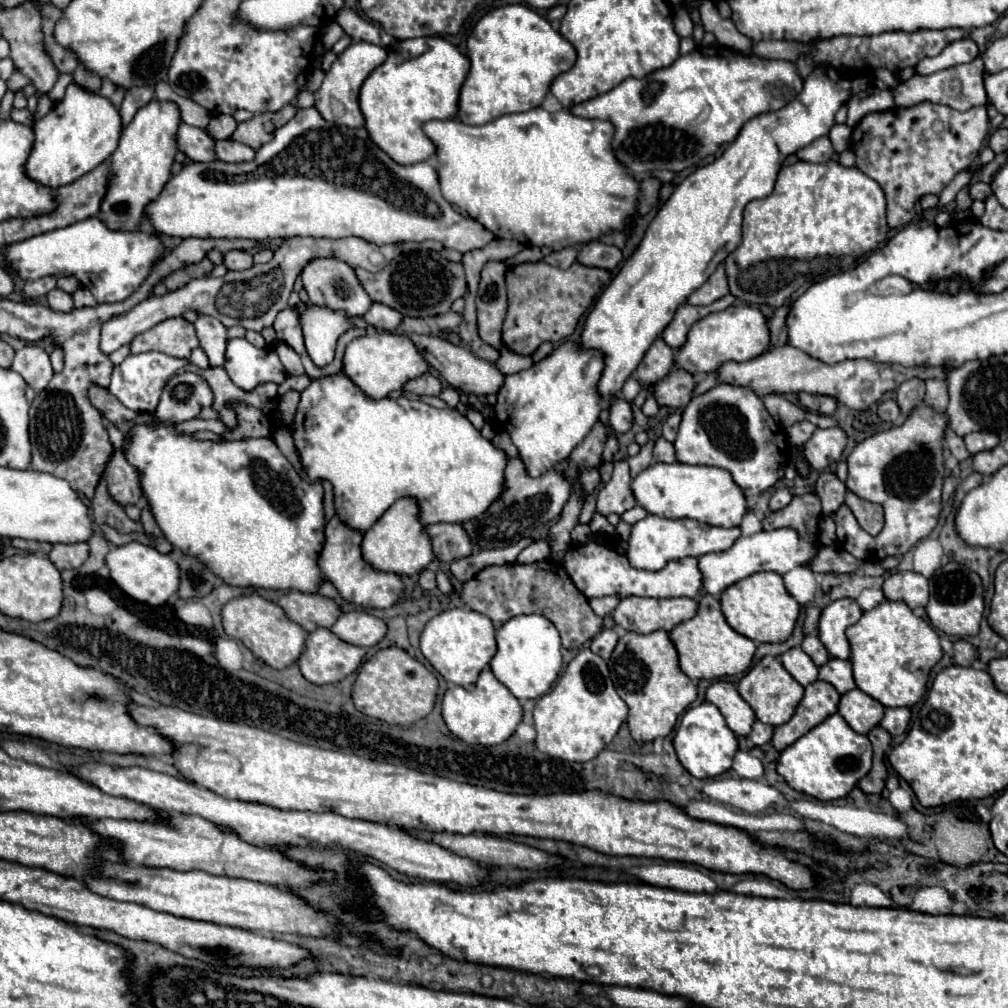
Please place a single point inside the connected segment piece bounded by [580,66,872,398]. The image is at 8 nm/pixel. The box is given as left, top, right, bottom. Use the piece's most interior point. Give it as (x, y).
(699, 225)

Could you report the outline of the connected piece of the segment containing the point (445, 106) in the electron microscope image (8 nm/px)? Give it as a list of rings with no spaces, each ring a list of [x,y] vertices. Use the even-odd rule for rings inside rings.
[[[428,36],[428,38],[410,38],[400,40],[388,50],[388,58],[382,66],[378,66],[362,84],[360,88],[360,110],[364,114],[364,128],[368,130],[372,142],[382,148],[392,160],[398,164],[416,164],[422,160],[428,160],[436,146],[432,140],[422,132],[422,124],[434,118],[446,120],[452,118],[458,110],[458,92],[460,86],[468,74],[470,62],[466,56],[462,56],[450,42],[446,42],[440,36]]]

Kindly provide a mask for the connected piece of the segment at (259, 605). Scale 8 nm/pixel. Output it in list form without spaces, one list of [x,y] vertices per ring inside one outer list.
[[[256,592],[232,598],[222,608],[222,626],[230,638],[240,640],[256,658],[262,658],[268,666],[276,670],[294,664],[304,648],[306,632],[296,622],[288,620],[284,610],[278,604],[264,600]]]

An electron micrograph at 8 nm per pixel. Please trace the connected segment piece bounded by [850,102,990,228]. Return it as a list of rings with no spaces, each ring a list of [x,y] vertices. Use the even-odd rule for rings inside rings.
[[[922,102],[910,108],[892,108],[886,112],[866,114],[852,130],[850,150],[856,154],[856,168],[876,180],[886,194],[886,220],[890,228],[906,226],[914,218],[914,204],[926,194],[940,194],[944,186],[960,172],[972,166],[978,150],[988,134],[986,106],[976,106],[966,112],[958,112],[948,106]]]

